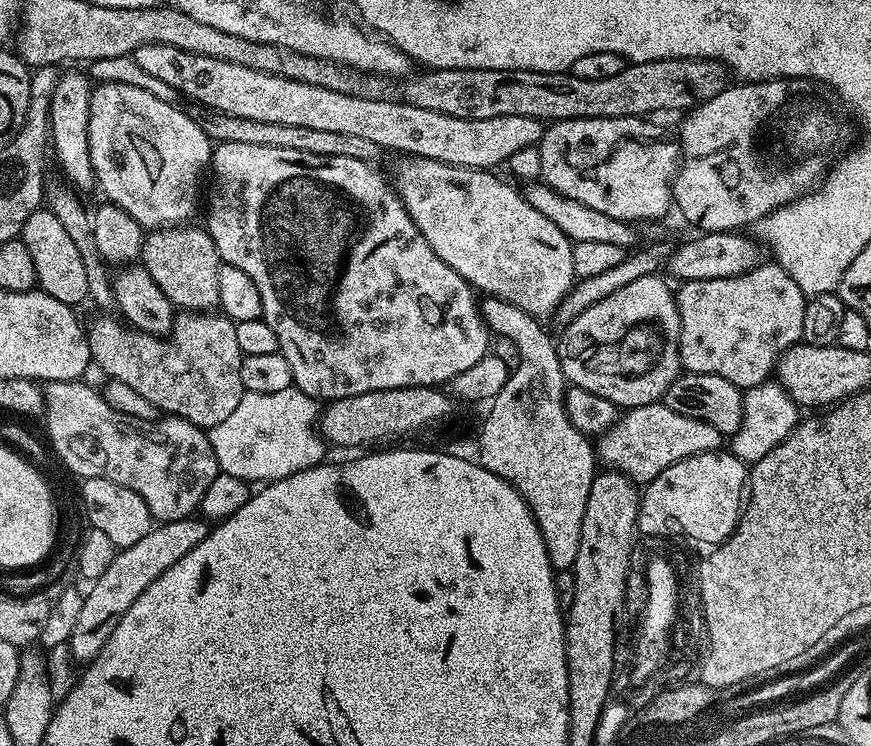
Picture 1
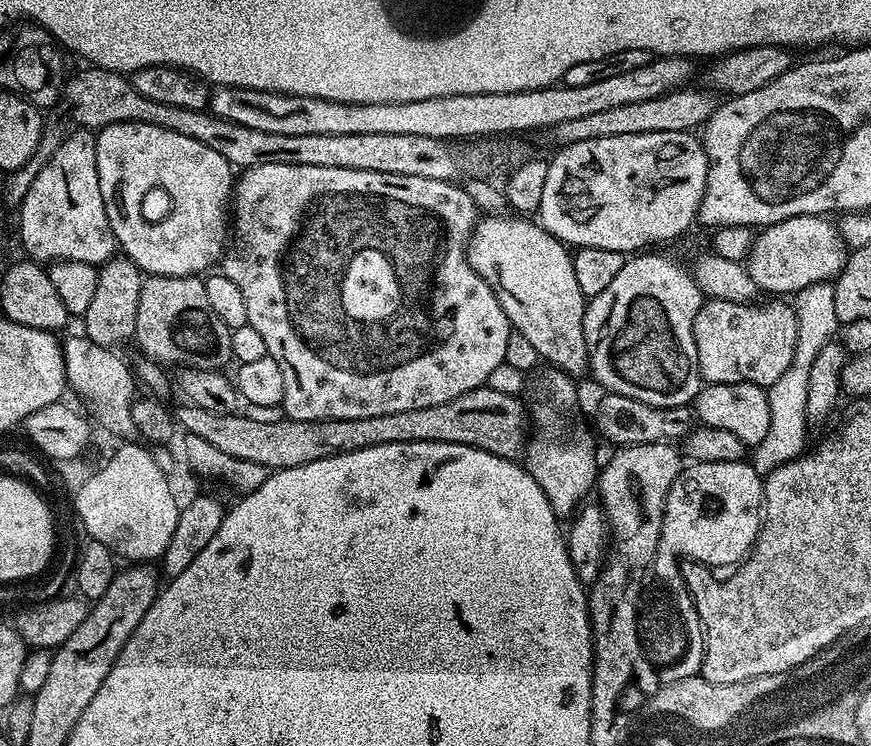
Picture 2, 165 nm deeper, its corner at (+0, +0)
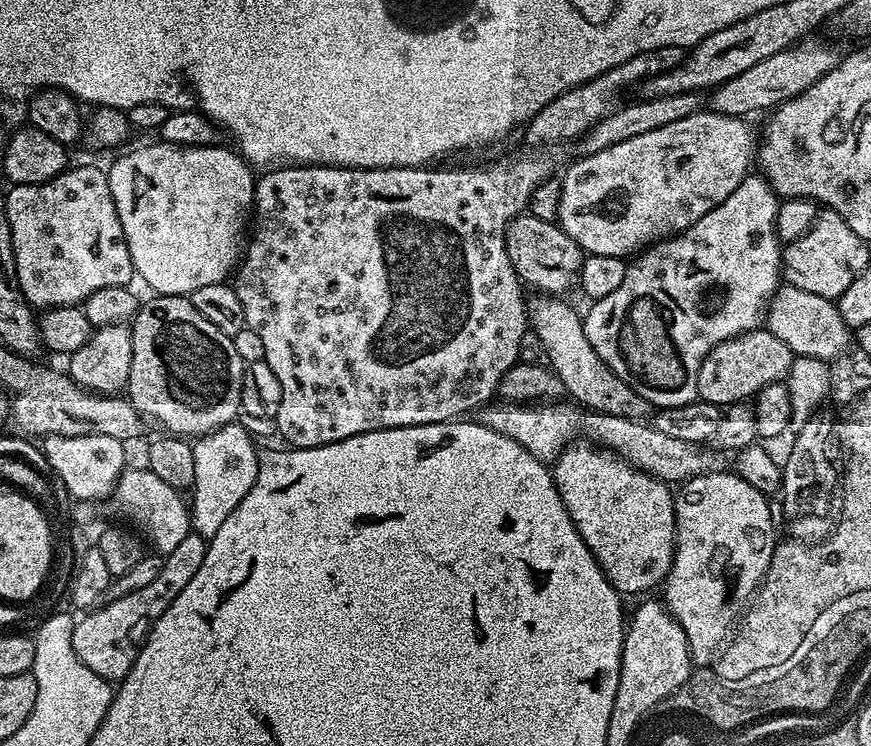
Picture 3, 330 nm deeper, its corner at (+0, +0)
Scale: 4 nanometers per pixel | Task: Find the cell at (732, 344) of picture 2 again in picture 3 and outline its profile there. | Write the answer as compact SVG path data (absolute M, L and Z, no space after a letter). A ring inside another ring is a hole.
M761 326L755 328L753 332L743 332L741 336L724 340L718 346L714 346L710 354L706 354L702 362L702 370L698 370L696 395L699 399L721 406L751 401L756 393L761 392L766 386L781 383L787 377L793 359L794 353L790 350L790 346L786 346L786 342L782 342L782 338L768 331L767 327Z

